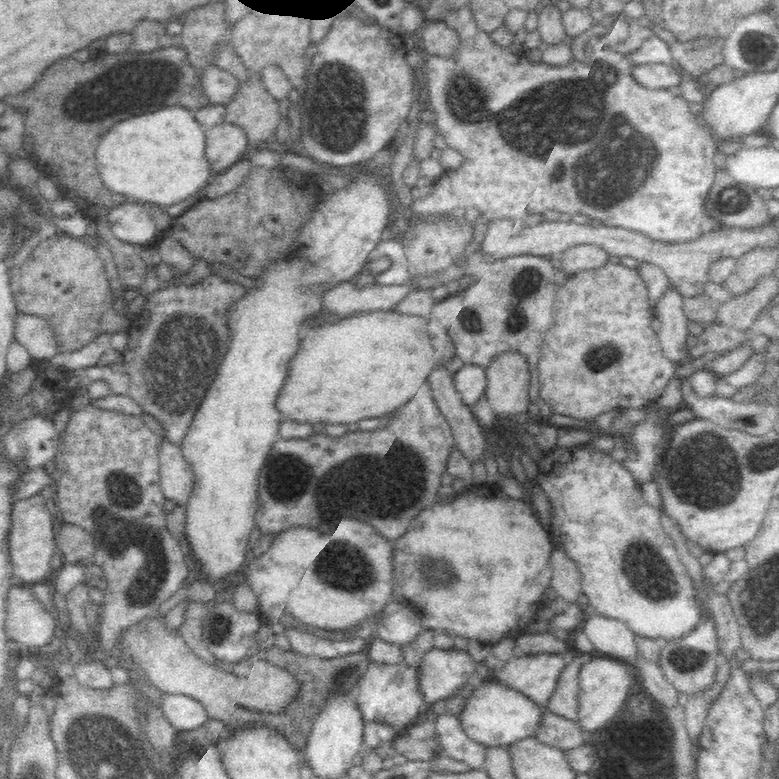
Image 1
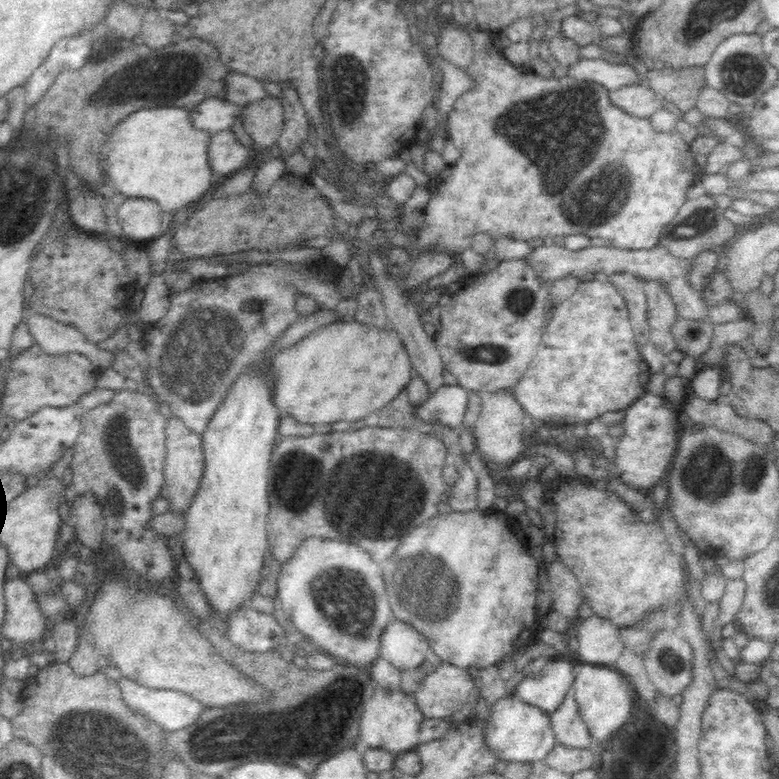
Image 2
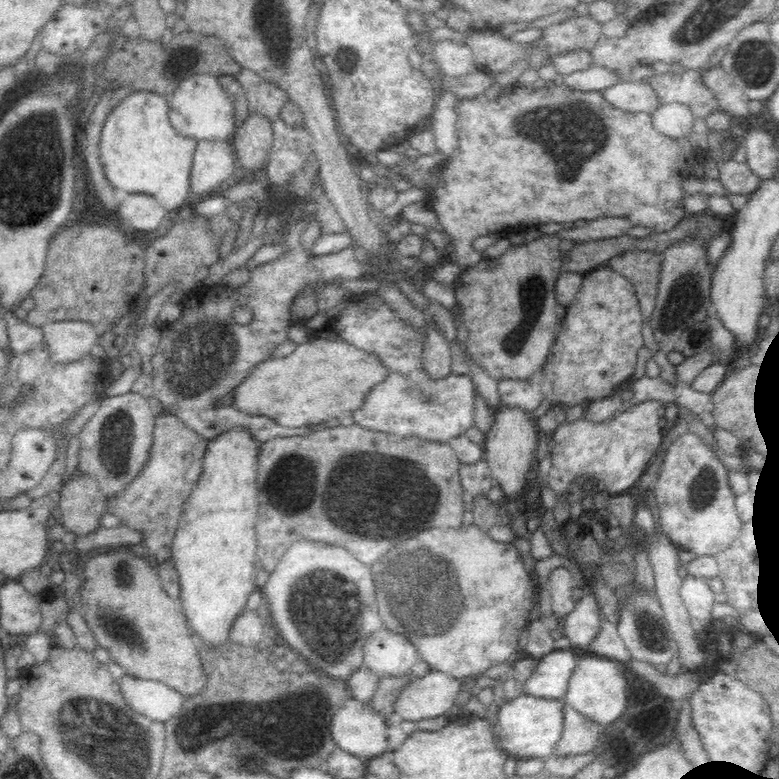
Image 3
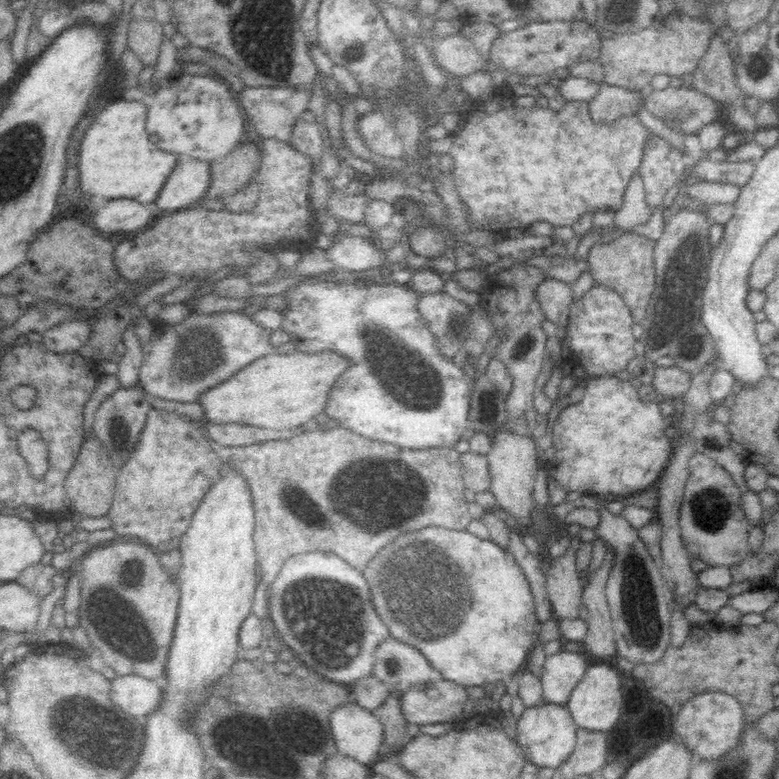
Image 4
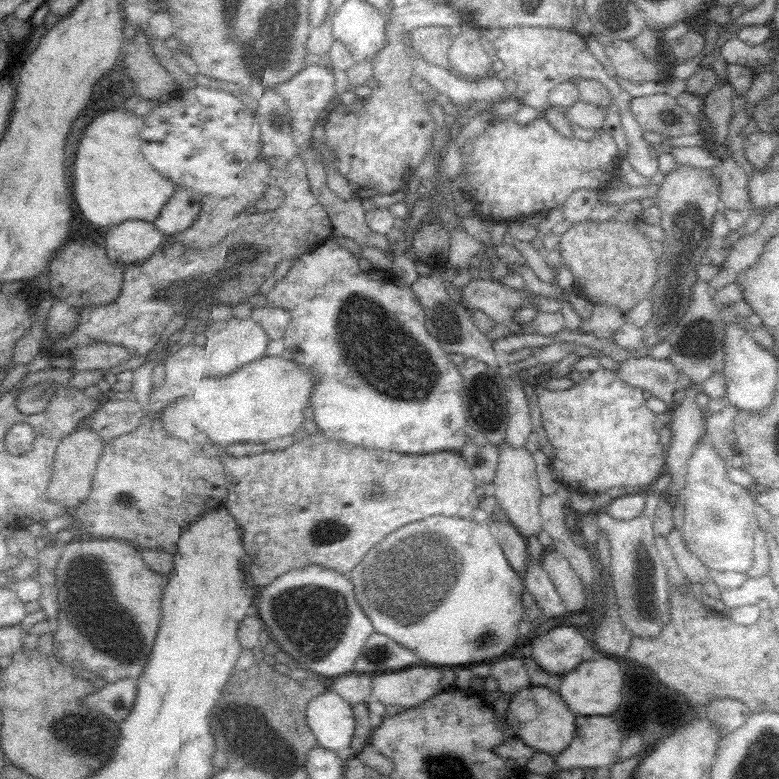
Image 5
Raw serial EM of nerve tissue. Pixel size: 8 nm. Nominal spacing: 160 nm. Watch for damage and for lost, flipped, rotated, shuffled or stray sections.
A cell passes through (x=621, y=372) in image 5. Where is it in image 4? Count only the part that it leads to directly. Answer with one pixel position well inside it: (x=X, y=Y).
(x=669, y=383)

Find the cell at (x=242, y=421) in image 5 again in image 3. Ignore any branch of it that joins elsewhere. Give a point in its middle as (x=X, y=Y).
(x=324, y=380)

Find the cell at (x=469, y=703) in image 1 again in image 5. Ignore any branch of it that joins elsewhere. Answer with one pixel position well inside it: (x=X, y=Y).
(x=538, y=716)

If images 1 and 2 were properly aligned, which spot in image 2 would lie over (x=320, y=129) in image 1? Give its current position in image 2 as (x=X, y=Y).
(x=329, y=120)

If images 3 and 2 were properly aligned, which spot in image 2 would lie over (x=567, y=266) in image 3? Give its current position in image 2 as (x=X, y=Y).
(x=550, y=281)

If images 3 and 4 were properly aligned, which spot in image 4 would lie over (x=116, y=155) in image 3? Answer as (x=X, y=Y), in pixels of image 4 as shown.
(x=101, y=160)

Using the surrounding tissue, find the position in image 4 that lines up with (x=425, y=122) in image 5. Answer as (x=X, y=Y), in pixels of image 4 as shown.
(x=422, y=126)

